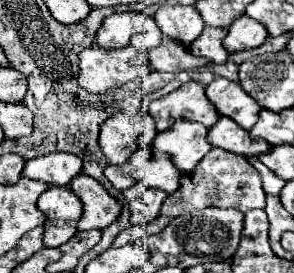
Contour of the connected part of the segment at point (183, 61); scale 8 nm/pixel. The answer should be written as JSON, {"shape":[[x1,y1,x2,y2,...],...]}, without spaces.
{"shape":[[164,37,158,47,150,49,150,63,156,71,188,71,208,65,210,61,204,57,194,57,184,43]]}

